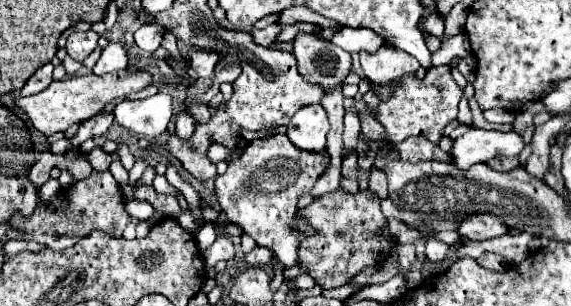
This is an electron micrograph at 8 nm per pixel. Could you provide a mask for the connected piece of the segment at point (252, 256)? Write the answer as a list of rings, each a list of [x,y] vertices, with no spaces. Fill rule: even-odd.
[[[256,246],[252,252],[248,252],[248,254],[244,256],[244,260],[246,260],[250,266],[266,266],[266,264],[272,264],[272,258],[274,258],[274,254],[270,254],[270,250],[260,248],[260,246]]]

